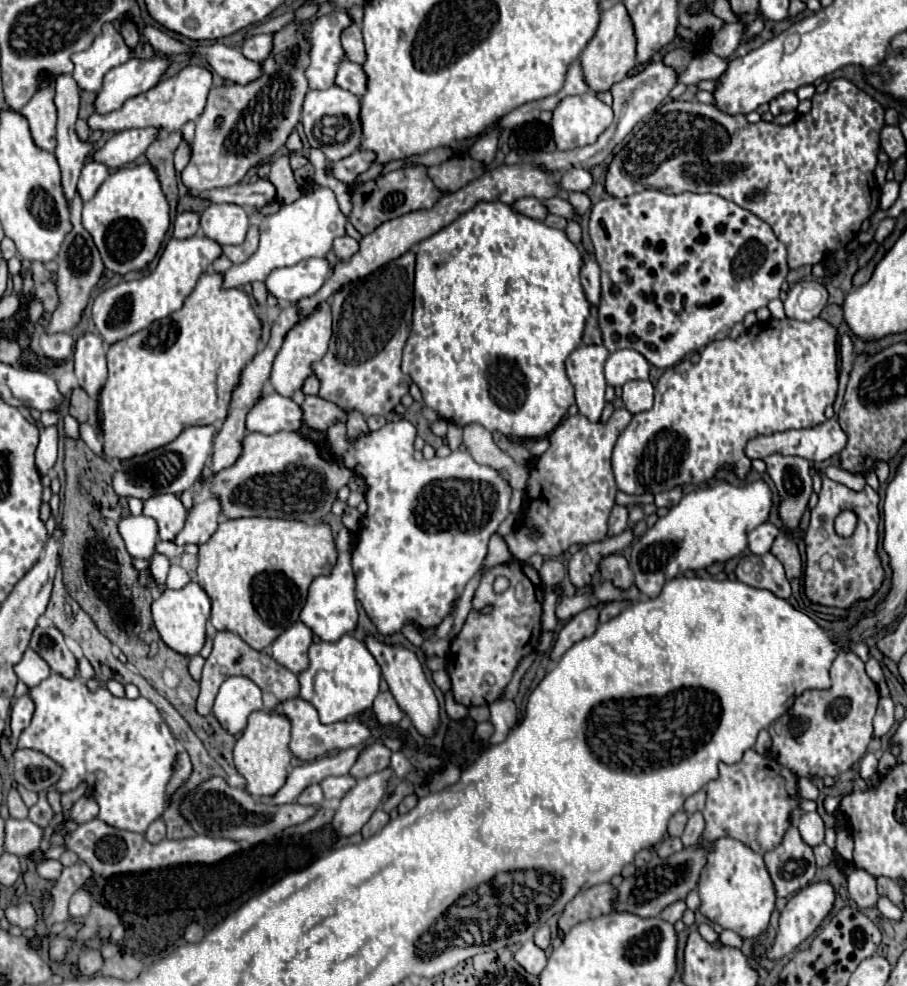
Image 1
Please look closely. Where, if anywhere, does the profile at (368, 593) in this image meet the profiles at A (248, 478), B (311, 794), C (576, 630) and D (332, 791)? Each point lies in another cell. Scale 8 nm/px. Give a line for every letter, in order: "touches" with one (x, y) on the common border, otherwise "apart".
A: touches (344, 465)
B: apart
C: apart
D: apart

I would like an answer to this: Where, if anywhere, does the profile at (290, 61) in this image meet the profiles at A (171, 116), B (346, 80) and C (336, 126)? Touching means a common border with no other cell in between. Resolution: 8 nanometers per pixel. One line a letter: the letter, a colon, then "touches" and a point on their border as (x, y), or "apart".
A: touches (205, 104)
B: apart
C: touches (301, 106)

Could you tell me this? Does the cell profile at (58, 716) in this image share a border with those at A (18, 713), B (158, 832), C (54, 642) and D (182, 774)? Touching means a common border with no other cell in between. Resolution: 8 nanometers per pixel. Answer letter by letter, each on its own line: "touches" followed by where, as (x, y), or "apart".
A: touches (31, 717)
B: touches (151, 823)
C: touches (63, 675)
D: touches (172, 773)

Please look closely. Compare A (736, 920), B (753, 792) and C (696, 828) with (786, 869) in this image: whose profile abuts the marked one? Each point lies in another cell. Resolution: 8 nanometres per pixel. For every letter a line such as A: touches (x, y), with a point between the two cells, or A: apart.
A: touches (770, 877)
B: touches (780, 841)
C: apart

